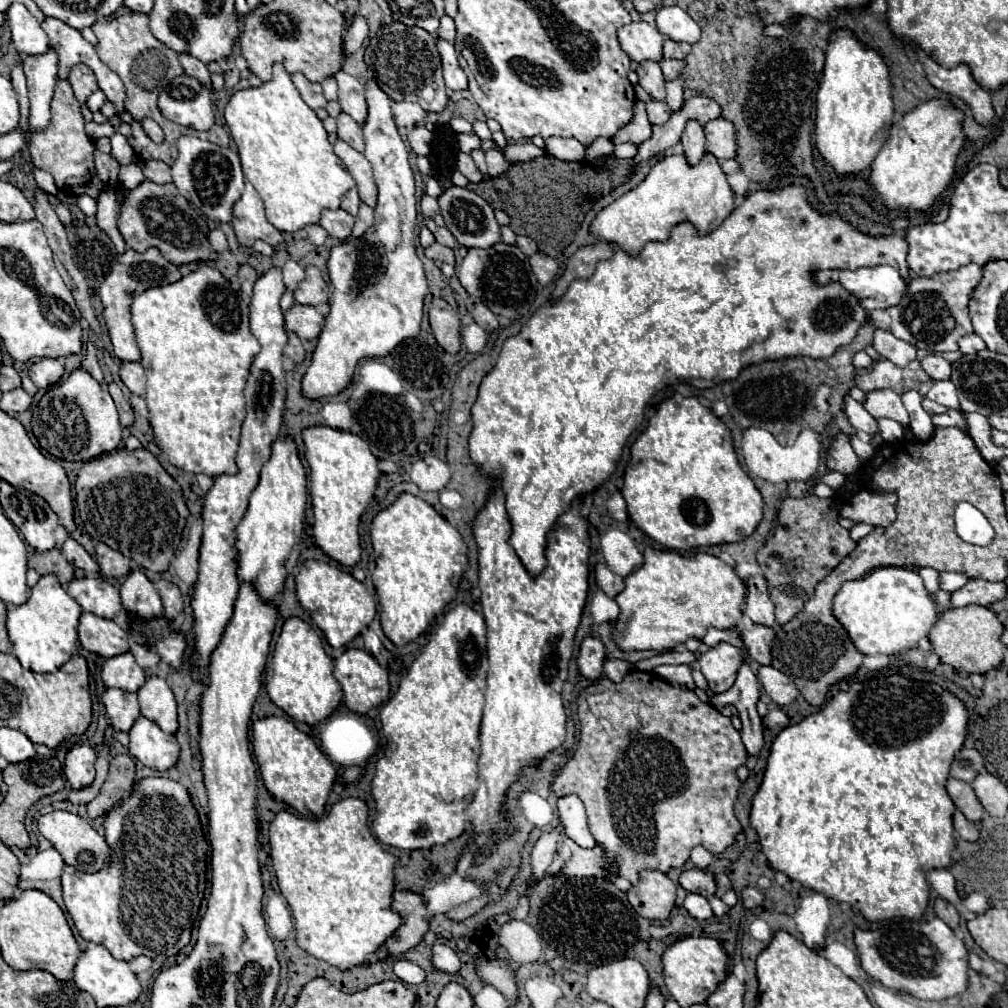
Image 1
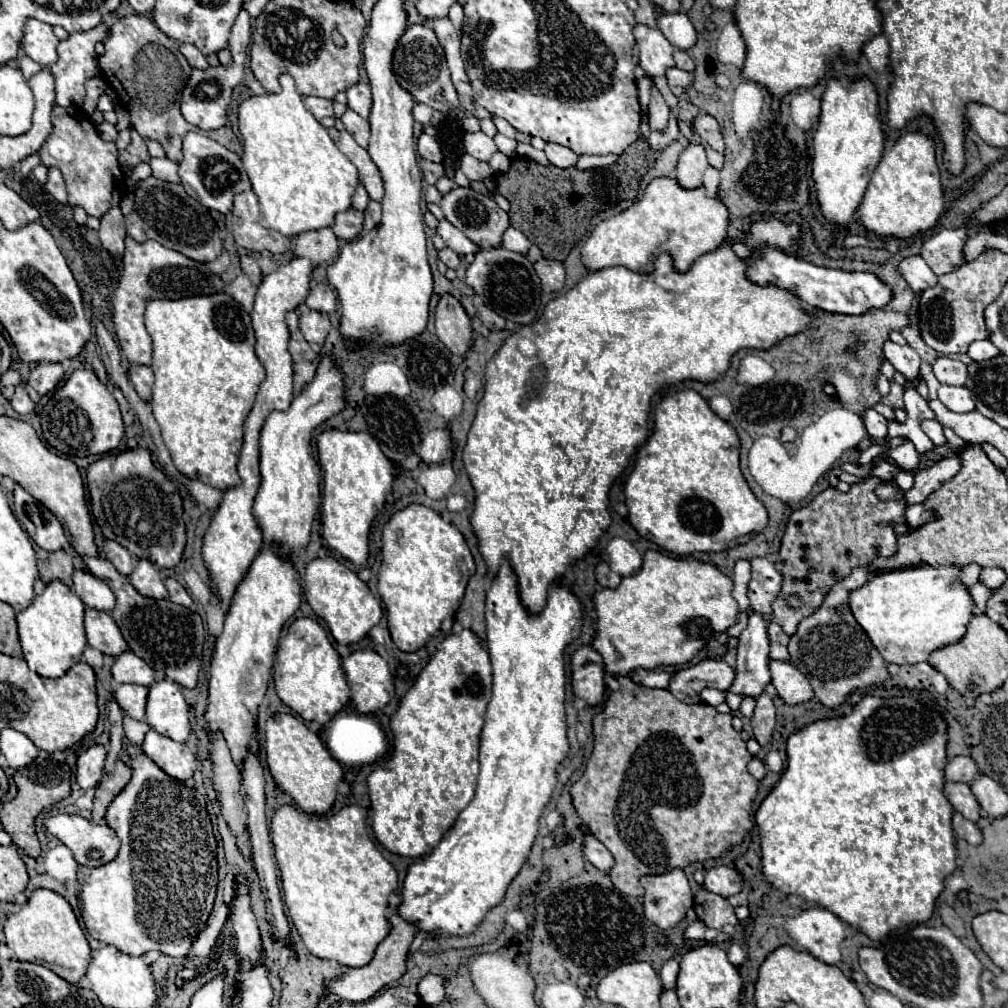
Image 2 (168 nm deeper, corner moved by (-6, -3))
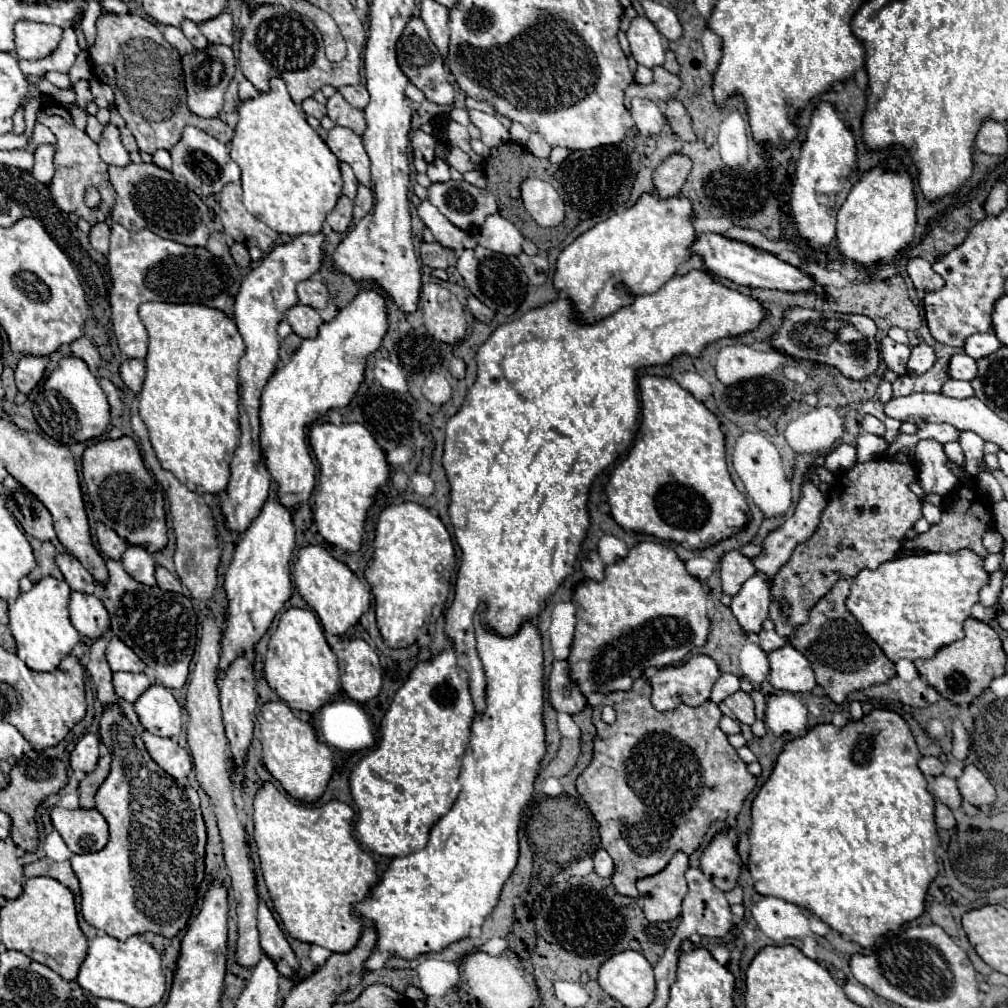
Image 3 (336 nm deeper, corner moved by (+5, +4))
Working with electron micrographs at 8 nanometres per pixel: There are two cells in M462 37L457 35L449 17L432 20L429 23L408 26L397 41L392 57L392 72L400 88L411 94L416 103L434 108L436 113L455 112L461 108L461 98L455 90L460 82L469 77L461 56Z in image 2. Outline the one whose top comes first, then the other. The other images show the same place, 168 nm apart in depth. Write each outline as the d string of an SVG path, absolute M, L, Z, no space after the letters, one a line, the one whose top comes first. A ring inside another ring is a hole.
M449 17L432 20L429 25L435 31L435 35L443 47L453 85L460 84L460 82L468 82L469 77L467 76L460 51L462 37L457 35Z
M429 23L408 26L405 33L397 41L392 57L392 72L400 88L411 94L416 103L425 104L434 108L436 113L455 112L461 108L461 98L458 97L453 85L446 62L445 53L435 31L430 28Z

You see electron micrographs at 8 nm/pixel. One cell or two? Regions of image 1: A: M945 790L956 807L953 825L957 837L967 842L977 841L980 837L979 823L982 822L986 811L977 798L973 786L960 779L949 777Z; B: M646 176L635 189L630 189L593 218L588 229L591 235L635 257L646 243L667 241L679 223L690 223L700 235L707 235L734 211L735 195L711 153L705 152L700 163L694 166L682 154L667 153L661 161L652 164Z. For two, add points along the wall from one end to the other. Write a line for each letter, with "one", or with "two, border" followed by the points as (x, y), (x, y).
A: two, border (956, 810), (972, 822), (978, 824)
B: one

